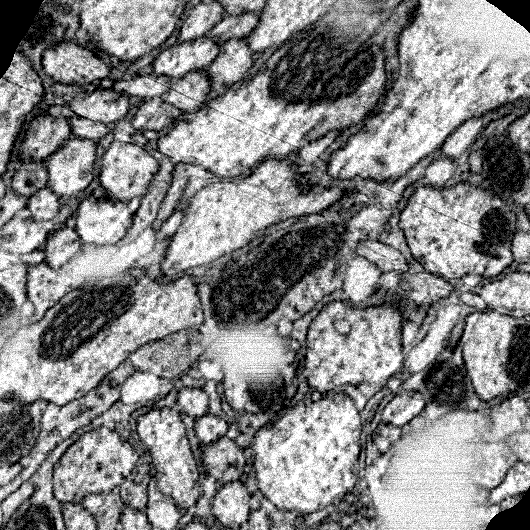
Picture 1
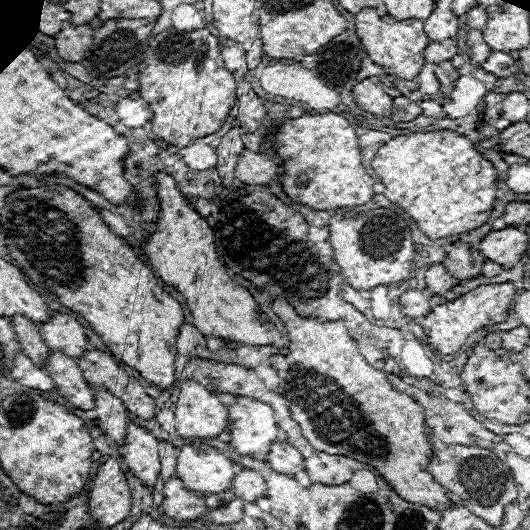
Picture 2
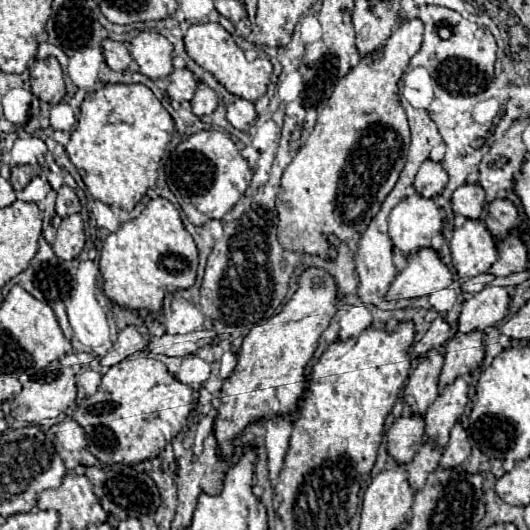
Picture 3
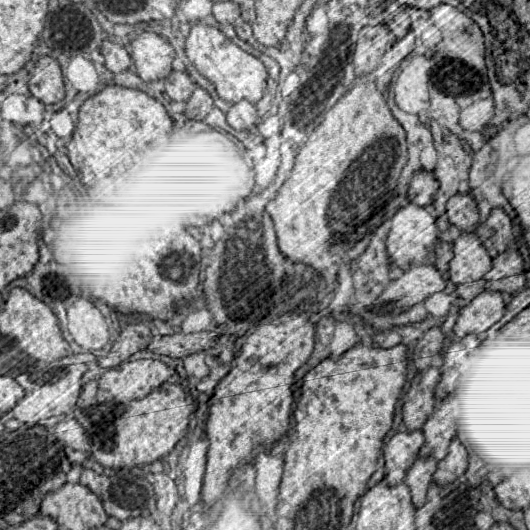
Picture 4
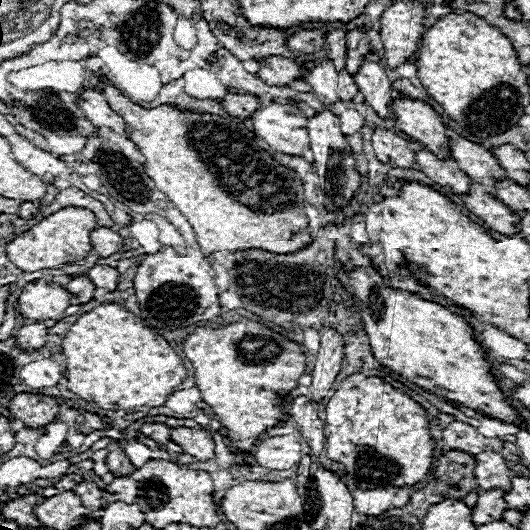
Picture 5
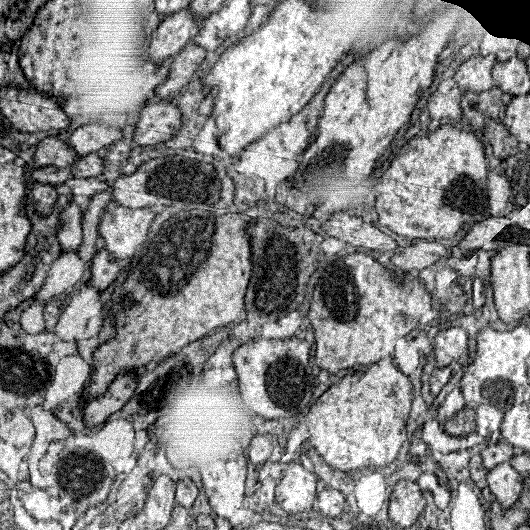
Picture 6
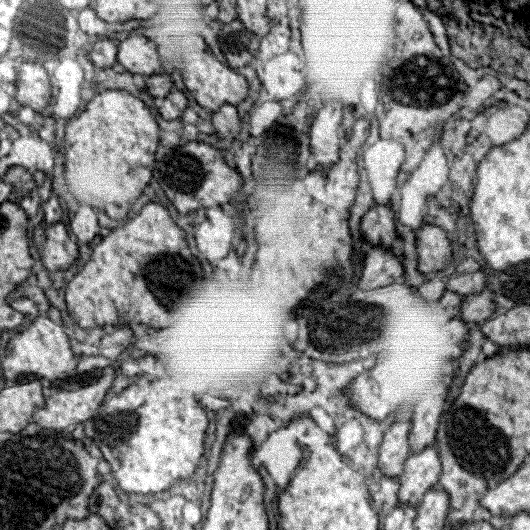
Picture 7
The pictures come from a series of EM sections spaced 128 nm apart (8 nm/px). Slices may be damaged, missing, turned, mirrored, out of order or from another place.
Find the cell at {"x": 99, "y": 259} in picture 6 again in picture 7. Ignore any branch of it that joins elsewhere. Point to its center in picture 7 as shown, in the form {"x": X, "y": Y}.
{"x": 377, "y": 225}

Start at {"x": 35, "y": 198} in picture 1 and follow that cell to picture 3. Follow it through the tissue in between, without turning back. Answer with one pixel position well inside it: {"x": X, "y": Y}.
{"x": 469, "y": 201}

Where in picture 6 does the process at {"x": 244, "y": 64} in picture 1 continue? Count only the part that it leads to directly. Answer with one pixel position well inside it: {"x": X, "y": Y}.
{"x": 232, "y": 15}

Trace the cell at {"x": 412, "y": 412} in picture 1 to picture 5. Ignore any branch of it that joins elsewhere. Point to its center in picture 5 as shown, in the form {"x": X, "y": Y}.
{"x": 201, "y": 444}

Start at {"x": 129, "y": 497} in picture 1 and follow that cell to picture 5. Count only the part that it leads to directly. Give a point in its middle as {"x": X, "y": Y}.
{"x": 2, "y": 228}

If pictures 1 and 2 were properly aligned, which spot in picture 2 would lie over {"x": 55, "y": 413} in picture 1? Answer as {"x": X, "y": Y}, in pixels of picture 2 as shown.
{"x": 455, "y": 437}

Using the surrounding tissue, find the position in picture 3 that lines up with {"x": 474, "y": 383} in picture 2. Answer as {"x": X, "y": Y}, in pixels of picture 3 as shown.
{"x": 290, "y": 26}

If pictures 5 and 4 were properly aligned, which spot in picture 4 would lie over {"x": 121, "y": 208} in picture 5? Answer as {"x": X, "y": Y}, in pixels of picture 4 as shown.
{"x": 277, "y": 122}

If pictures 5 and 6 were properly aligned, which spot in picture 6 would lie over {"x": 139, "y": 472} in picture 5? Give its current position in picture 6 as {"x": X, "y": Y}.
{"x": 473, "y": 406}

